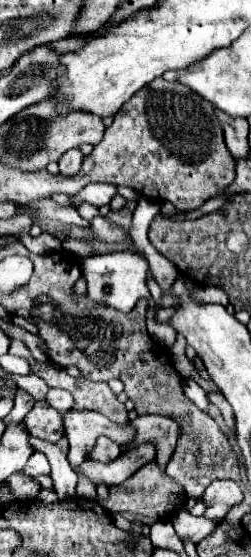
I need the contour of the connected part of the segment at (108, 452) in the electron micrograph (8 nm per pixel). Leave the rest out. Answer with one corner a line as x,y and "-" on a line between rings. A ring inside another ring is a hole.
101,436
101,438
97,440
97,444
95,444
95,450
91,452
91,458
93,458
93,460
99,460
99,462
111,462
111,460
115,460
119,454
121,454
119,444
113,442
113,440
109,440
107,436

